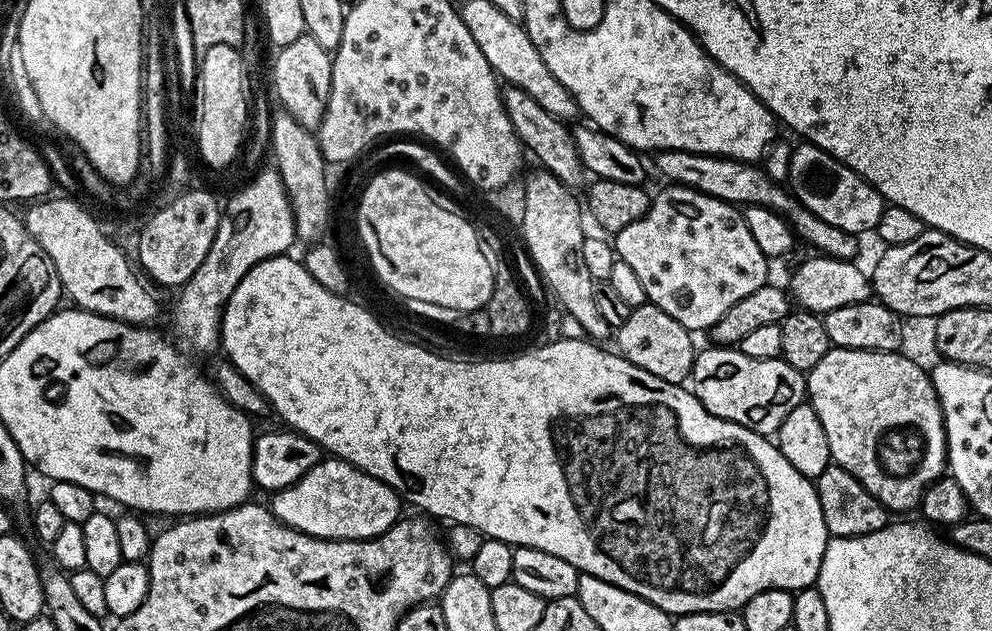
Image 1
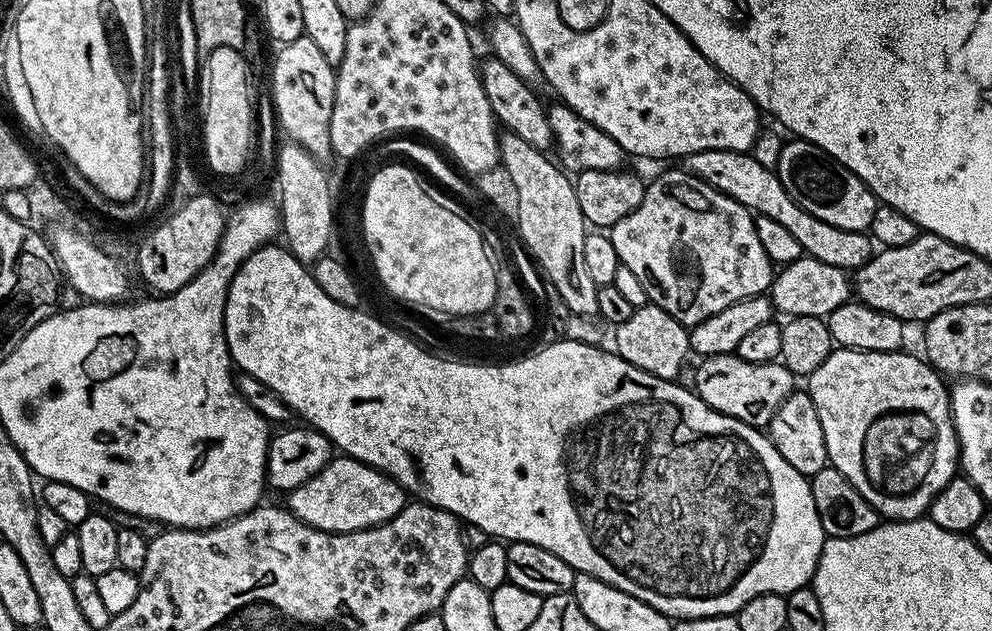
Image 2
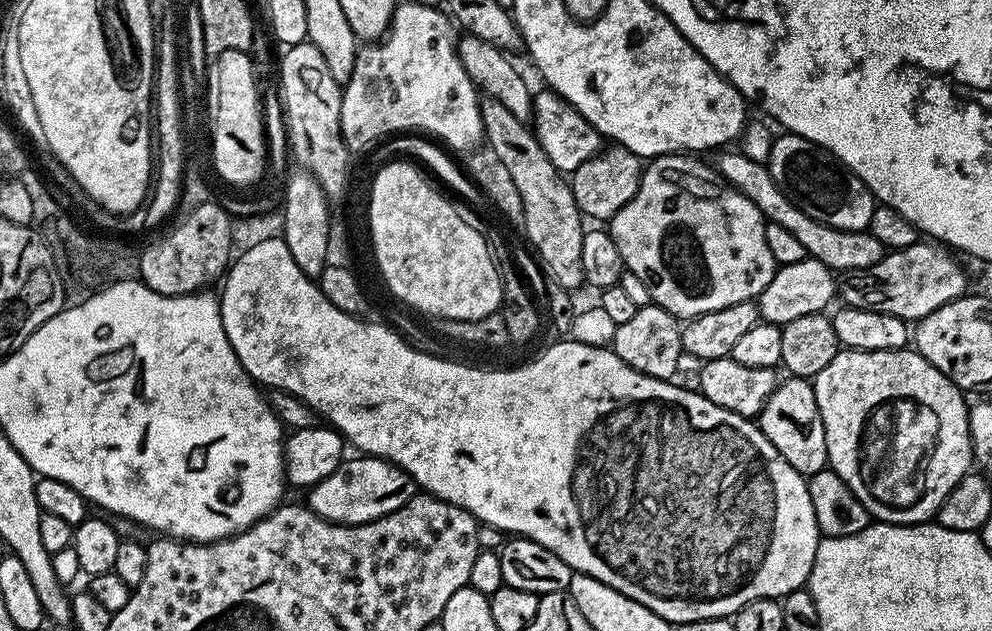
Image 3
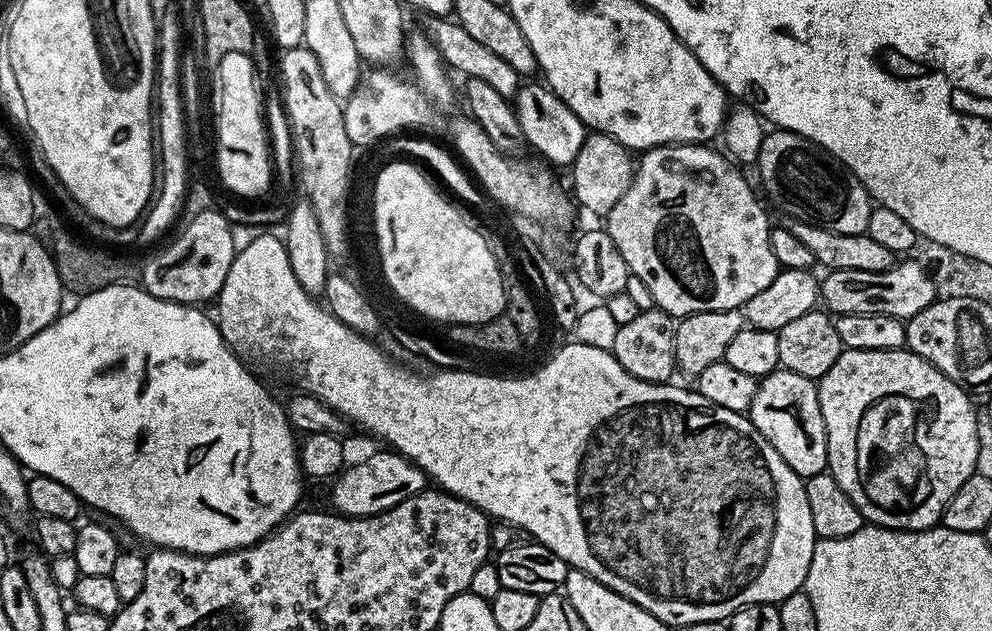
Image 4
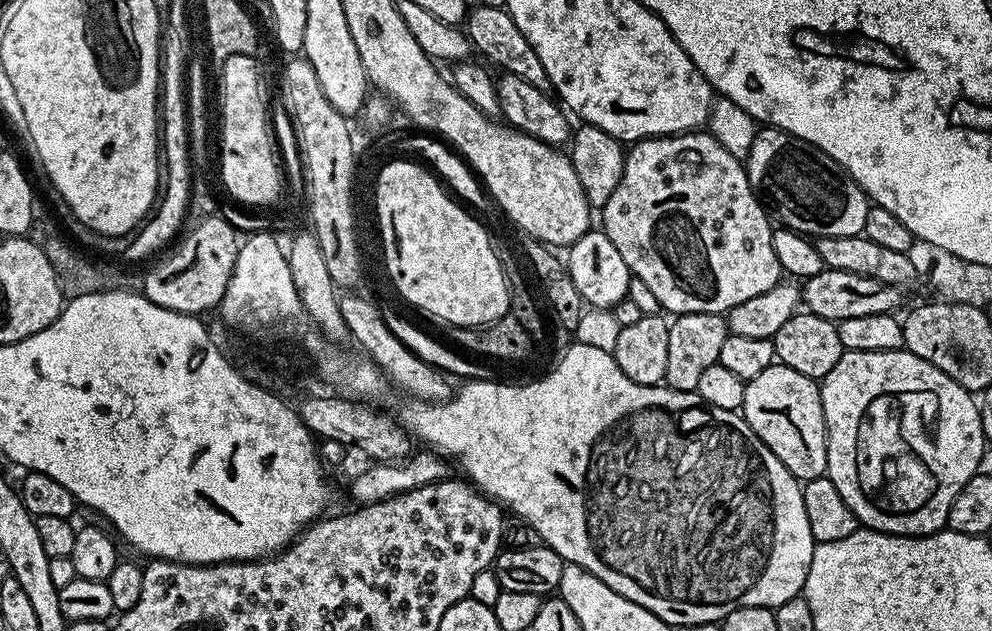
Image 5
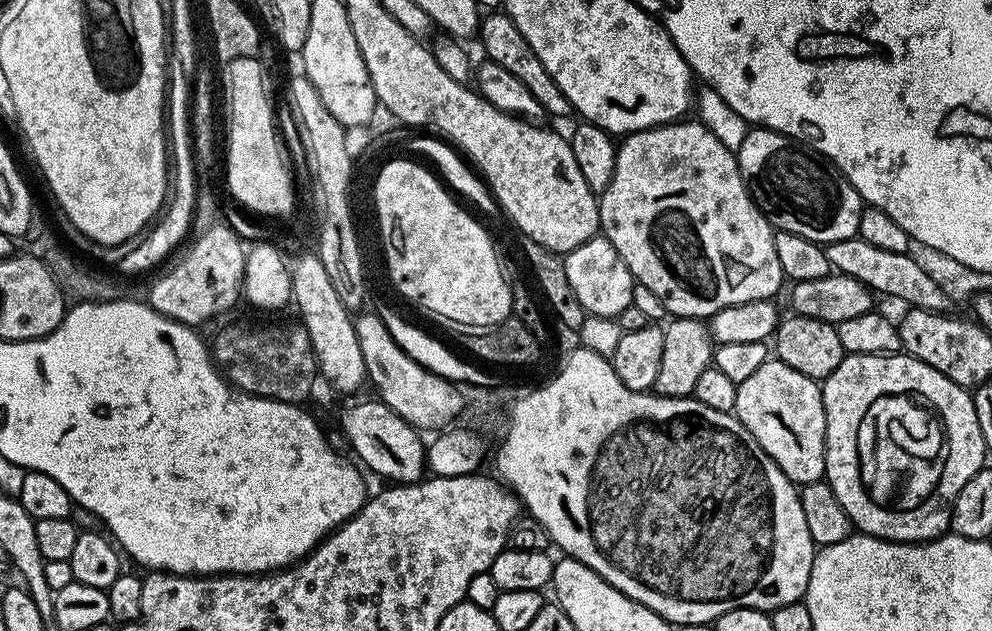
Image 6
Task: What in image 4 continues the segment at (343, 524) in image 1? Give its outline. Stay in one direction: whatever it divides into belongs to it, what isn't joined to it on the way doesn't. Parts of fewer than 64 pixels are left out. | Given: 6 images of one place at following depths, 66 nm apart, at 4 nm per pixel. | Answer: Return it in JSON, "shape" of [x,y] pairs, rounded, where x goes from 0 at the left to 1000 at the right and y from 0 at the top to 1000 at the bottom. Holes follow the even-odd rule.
{"shape":[[[386,713],[363,729],[360,735],[352,734],[334,762],[335,799],[345,818],[376,818],[388,811],[391,805],[401,802],[409,789],[428,778],[429,756],[419,735],[414,735],[409,724],[401,716]]]}

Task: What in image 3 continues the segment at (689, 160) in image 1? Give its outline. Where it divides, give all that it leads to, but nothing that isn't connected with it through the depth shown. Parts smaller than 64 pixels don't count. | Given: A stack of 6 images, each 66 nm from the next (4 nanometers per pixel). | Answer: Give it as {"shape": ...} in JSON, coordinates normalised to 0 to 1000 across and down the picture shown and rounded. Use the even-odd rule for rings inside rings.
{"shape":[[[730,238],[725,242],[726,247],[720,254],[720,265],[730,287],[742,298],[745,304],[750,304],[760,326],[770,342],[775,355],[789,358],[795,371],[800,371],[804,384],[808,384],[811,401],[818,410],[829,415],[834,425],[838,425],[840,433],[856,431],[857,428],[873,428],[881,422],[893,404],[893,395],[887,388],[885,377],[878,374],[874,365],[869,368],[850,368],[848,361],[838,361],[829,352],[819,349],[817,339],[804,333],[796,314],[792,314],[784,301],[780,282],[774,274],[773,260],[765,260],[752,250],[752,244],[745,238]]]}

